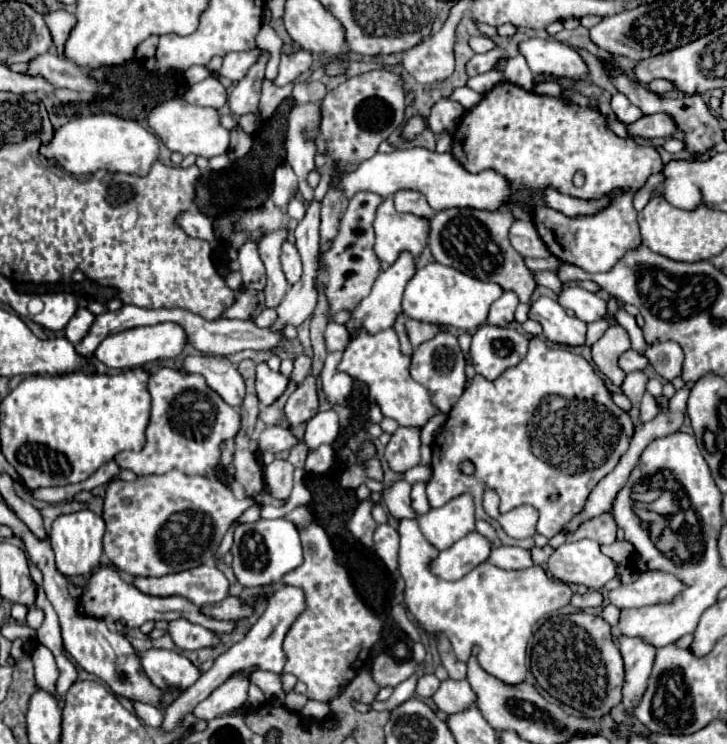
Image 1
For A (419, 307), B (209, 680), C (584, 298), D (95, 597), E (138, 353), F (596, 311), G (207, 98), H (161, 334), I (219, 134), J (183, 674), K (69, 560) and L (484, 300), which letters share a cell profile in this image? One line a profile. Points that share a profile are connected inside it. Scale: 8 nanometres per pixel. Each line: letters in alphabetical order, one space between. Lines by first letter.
A L
B
C F
D
E H
G
I
J
K

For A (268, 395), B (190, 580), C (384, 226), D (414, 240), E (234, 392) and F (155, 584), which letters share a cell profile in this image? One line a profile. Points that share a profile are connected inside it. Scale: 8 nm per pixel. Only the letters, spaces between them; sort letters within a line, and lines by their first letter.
A
B F
C D
E

